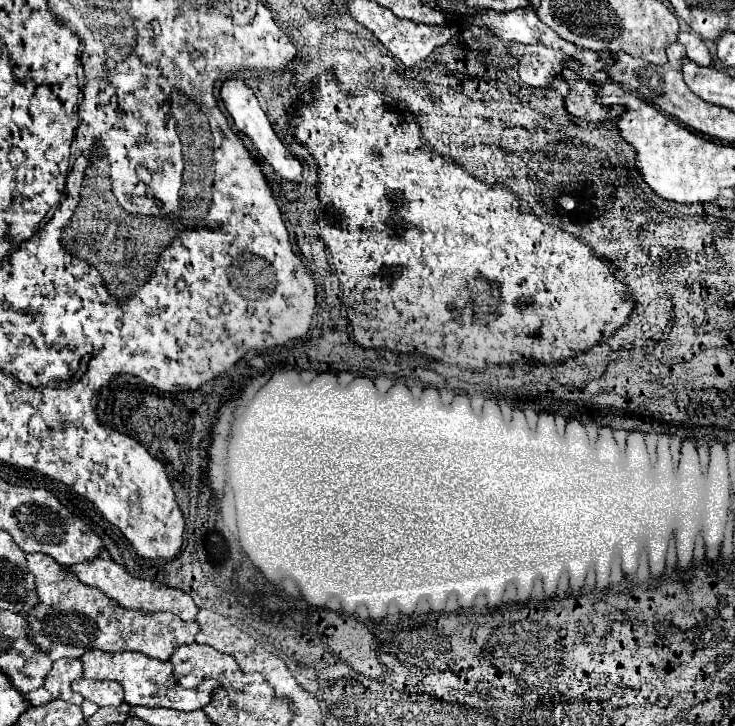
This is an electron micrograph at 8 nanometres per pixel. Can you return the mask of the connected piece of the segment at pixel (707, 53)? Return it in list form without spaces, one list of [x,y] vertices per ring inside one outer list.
[[[681,32],[679,42],[687,48],[687,58],[697,62],[699,66],[713,66],[713,56],[709,46],[693,32]]]

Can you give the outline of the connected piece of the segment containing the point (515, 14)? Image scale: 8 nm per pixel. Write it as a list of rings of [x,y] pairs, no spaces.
[[[517,8],[509,12],[481,10],[481,16],[489,32],[503,40],[513,40],[519,44],[541,44],[562,51],[567,56],[572,56],[577,50],[573,43],[563,40],[543,22],[539,22],[533,8]]]

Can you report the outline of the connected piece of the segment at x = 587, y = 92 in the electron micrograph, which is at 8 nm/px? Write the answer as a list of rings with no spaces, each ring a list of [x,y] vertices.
[[[563,68],[561,76],[569,84],[569,94],[565,96],[565,110],[569,112],[569,116],[589,122],[605,122],[611,118],[609,110],[597,102],[597,84],[575,78],[575,72],[571,68]]]

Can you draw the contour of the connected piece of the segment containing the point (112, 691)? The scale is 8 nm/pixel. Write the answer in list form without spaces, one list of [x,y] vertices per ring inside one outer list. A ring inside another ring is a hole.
[[[79,678],[71,684],[75,692],[79,692],[85,700],[97,706],[113,706],[117,708],[123,702],[123,688],[111,680],[85,680]]]

